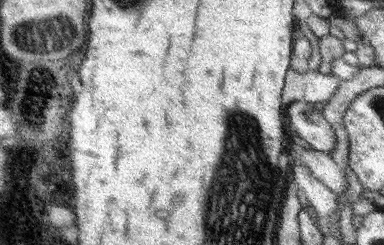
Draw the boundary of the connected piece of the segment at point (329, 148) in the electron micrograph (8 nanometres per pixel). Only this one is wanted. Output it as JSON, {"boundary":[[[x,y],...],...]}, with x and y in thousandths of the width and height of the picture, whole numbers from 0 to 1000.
{"boundary":[[[779,412],[750,441],[750,506],[773,518],[784,563],[828,616],[867,629],[883,584],[878,535],[857,498],[844,445],[826,441],[820,420]]]}

